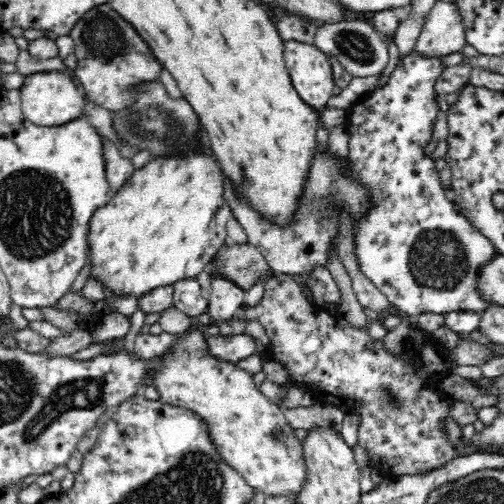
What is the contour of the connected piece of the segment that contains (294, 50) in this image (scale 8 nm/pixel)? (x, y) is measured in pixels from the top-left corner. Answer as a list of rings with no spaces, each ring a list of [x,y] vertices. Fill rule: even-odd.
[[[288,40],[283,57],[292,86],[299,97],[311,108],[321,109],[330,100],[334,88],[328,55],[313,44]]]

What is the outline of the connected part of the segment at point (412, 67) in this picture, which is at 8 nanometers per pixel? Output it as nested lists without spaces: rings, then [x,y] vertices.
[[[418,49],[410,51],[399,60],[386,84],[372,91],[362,104],[354,106],[346,121],[353,173],[373,194],[373,206],[357,234],[358,268],[400,312],[410,317],[424,313],[443,315],[451,310],[486,310],[488,304],[475,292],[474,277],[479,266],[496,253],[490,240],[460,216],[446,199],[436,164],[426,156],[426,146],[433,138],[434,120],[441,111],[434,86],[445,68],[442,60],[442,55],[426,55]]]

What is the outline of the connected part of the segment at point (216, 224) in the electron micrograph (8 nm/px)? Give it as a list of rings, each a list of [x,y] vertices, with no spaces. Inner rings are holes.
[[[202,128],[201,149],[193,149],[188,155],[180,157],[159,157],[158,159],[151,158],[142,168],[136,169],[131,177],[112,195],[110,202],[104,206],[94,210],[90,220],[88,221],[86,240],[87,240],[87,255],[86,260],[90,266],[90,276],[88,280],[98,282],[104,288],[105,296],[138,296],[145,295],[154,290],[158,286],[170,286],[175,282],[186,278],[194,278],[202,271],[208,270],[208,266],[213,261],[218,249],[223,245],[226,238],[226,222],[233,218],[230,207],[223,197],[222,188],[222,169],[214,157],[210,149],[209,138],[205,135]]]

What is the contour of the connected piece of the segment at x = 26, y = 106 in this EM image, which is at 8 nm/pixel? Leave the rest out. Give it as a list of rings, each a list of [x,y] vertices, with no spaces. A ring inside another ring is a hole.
[[[42,72],[25,76],[21,85],[21,109],[28,121],[36,125],[54,126],[72,122],[83,116],[83,94],[77,84],[61,72]]]

